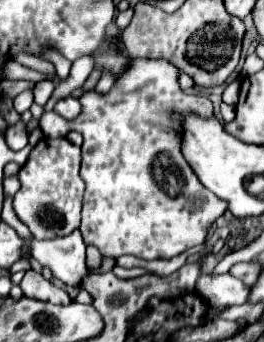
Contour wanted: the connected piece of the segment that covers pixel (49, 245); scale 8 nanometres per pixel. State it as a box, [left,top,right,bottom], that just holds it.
[31,229,87,287]

